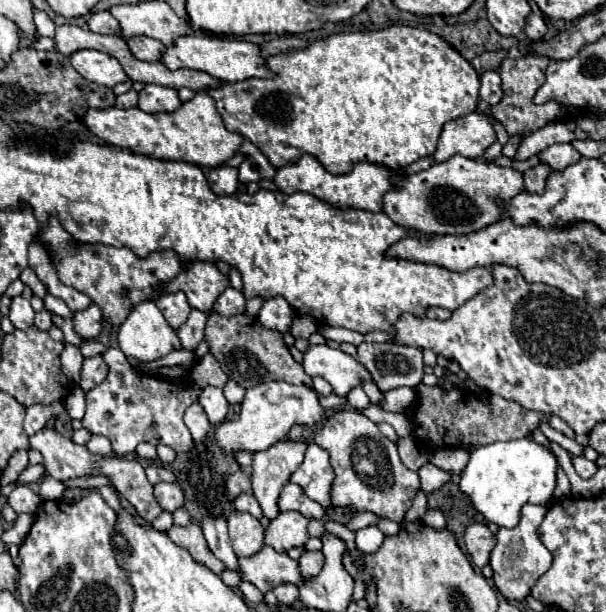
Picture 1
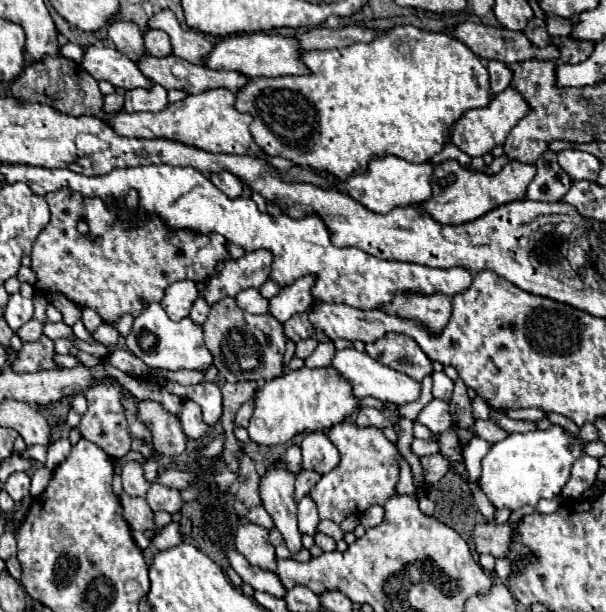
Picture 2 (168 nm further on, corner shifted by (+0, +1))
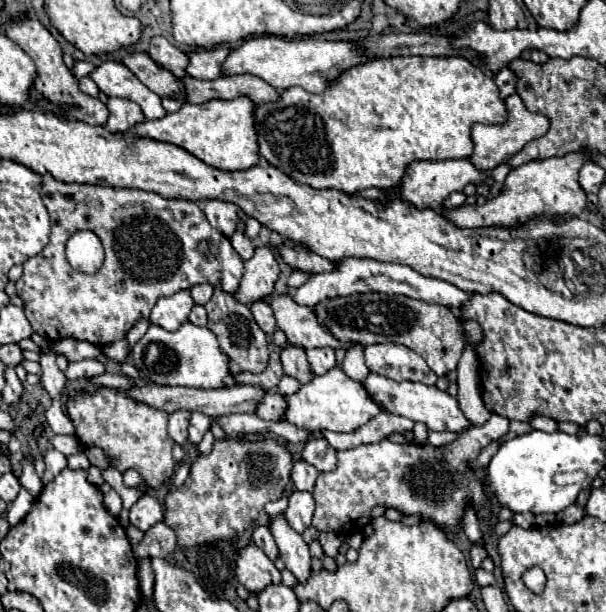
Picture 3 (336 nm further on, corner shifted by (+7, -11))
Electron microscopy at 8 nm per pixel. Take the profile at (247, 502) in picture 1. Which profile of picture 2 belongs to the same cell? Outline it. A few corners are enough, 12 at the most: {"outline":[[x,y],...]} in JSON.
{"outline":[[262,506],[250,508],[246,518],[266,530],[274,526]]}

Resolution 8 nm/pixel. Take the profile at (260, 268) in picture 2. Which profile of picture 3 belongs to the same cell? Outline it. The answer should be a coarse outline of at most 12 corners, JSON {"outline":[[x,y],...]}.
{"outline":[[269,246],[245,262],[239,290],[251,304],[273,292],[281,270]]}

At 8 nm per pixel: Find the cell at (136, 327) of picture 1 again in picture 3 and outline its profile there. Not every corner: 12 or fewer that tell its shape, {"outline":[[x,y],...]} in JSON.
{"outline":[[185,322],[151,324],[133,346],[143,378],[225,388],[231,360],[217,336]]}

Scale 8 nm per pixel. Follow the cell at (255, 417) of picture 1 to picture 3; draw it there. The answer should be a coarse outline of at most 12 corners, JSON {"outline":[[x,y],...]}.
{"outline":[[341,368],[293,396],[285,420],[353,432],[383,408]]}

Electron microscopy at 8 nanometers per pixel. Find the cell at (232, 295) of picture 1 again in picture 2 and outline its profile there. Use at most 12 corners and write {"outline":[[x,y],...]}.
{"outline":[[256,288],[238,292],[236,302],[250,314],[268,314],[268,300]]}

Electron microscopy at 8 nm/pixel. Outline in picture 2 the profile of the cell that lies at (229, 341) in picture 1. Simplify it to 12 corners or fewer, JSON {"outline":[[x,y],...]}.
{"outline":[[234,298],[202,326],[228,382],[282,376],[286,336],[268,314]]}

